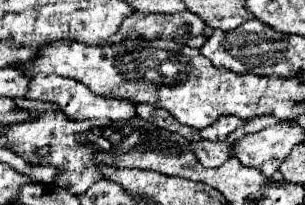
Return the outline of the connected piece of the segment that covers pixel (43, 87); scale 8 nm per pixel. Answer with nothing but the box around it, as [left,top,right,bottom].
[26,74,136,120]

